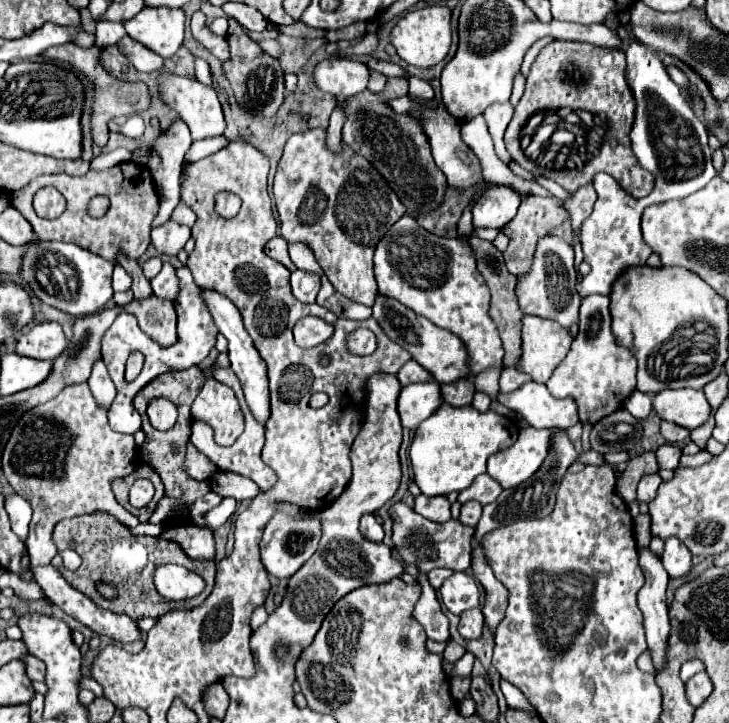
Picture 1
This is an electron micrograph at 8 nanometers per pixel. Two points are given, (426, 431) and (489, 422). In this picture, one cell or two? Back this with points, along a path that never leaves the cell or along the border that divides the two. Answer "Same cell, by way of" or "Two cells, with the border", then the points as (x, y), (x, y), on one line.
Same cell, by way of (483, 430)

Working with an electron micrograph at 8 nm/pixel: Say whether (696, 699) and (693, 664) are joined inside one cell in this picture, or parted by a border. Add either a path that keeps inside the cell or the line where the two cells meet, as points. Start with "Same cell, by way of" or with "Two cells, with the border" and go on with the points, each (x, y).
Two cells, with the border (686, 682), (690, 680), (690, 677), (693, 677), (694, 675), (697, 675), (698, 673), (705, 671)

